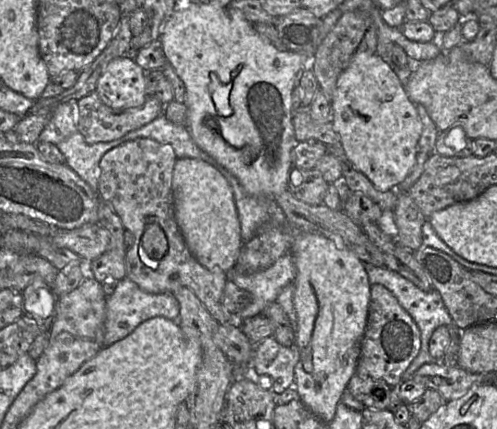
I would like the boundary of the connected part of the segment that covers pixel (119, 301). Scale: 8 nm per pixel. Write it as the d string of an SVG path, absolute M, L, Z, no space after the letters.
M125 277L117 282L114 292L106 299L103 346L109 346L125 338L139 324L148 319L165 317L169 320L177 321L179 314L180 304L173 294L147 293L132 280Z

